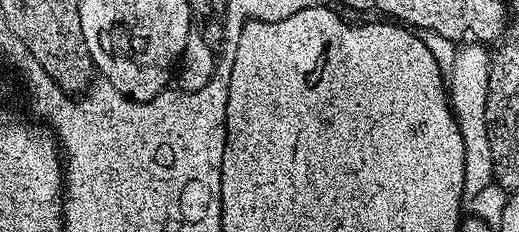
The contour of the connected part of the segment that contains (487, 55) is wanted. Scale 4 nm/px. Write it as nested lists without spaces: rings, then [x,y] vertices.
[[[467,43],[456,52],[453,71],[449,75],[451,114],[455,116],[455,122],[461,131],[461,143],[465,143],[465,183],[463,184],[463,192],[468,198],[474,197],[479,191],[489,187],[495,179],[493,147],[489,147],[489,131],[485,119],[490,66],[491,53],[486,44]]]

